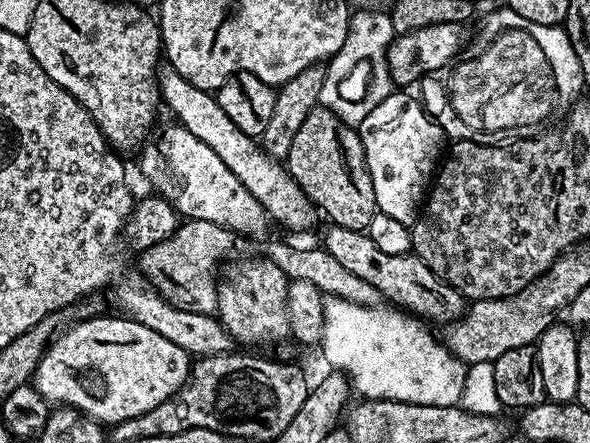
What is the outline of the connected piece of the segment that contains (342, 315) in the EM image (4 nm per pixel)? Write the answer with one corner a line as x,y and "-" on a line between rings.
340,296
324,299
325,326
321,349
323,356
350,381
350,387
369,400
399,400
401,403
419,403
421,406
453,407
463,399
465,374
468,365
458,360
446,343
434,340
418,319
390,307
370,308
342,300

